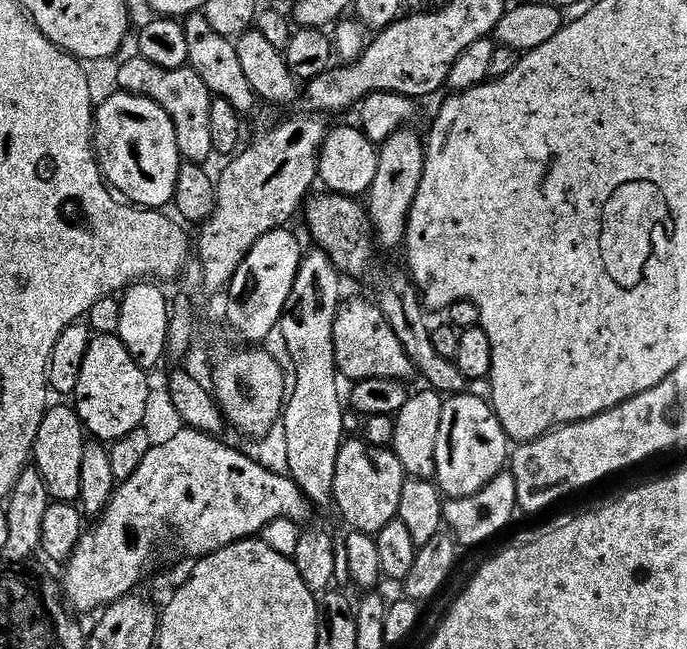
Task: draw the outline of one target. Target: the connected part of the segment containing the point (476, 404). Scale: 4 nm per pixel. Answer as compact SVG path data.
M465 394L449 395L444 401L436 447L434 480L441 493L453 500L478 494L478 490L482 490L499 472L505 471L509 460L510 441L491 403Z

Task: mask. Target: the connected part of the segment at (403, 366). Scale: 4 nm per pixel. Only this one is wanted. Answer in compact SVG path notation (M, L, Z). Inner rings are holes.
M370 299L348 300L341 303L334 318L334 354L341 377L349 376L349 381L386 378L387 380L411 381L414 369L402 343L383 317L382 310Z

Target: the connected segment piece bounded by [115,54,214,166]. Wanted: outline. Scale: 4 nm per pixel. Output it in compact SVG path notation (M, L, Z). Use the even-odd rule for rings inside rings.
M136 54L133 55L133 60L126 61L117 70L115 87L119 91L153 100L162 110L166 110L166 114L170 116L170 122L174 122L174 134L178 138L178 150L187 163L204 166L209 163L208 159L213 159L214 153L210 142L210 106L214 97L206 84L202 82L202 78L198 78L198 74L193 68L185 66L178 70L162 70L160 66L154 66L152 62L146 62L146 58Z

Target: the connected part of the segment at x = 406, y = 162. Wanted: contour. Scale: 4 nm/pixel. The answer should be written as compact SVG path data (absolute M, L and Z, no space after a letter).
M411 127L399 128L390 138L386 138L378 148L378 172L366 193L366 209L371 220L375 243L382 249L399 249L404 242L408 215L414 206L418 186L424 173L425 141Z

